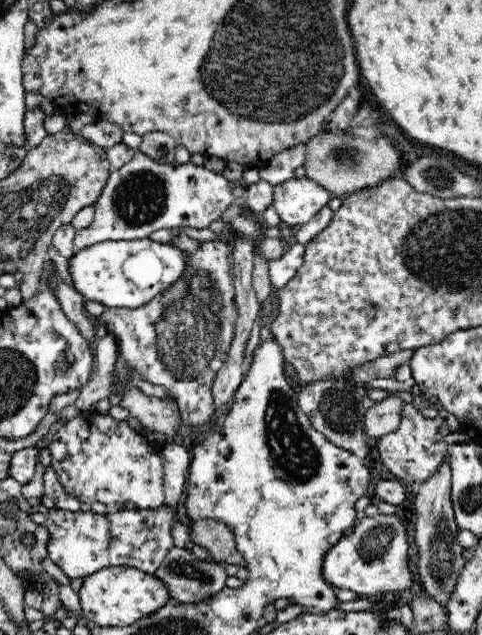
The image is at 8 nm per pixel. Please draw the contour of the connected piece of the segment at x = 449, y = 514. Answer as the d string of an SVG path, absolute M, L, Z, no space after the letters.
M446 454L446 459L440 465L440 468L425 480L414 498L414 512L416 514L416 523L414 526L414 538L418 547L418 560L416 569L418 577L422 583L421 595L425 598L434 599L443 607L449 600L453 588L459 579L460 573L466 560L462 555L462 547L458 543L458 535L461 529L454 518L454 509L452 508L452 469Z

